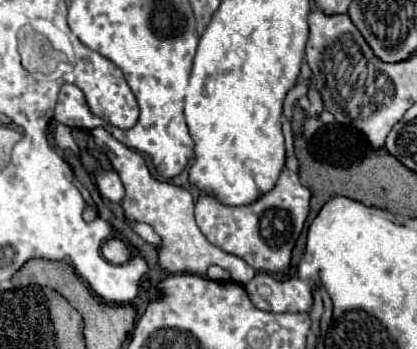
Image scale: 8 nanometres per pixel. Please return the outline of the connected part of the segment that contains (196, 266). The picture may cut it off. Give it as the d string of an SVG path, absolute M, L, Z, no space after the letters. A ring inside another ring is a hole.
M94 128L92 136L94 136L96 146L102 148L104 152L108 152L108 158L126 188L124 200L120 202L120 206L124 210L124 218L132 220L132 222L144 222L144 224L152 226L154 232L160 236L162 242L158 246L158 262L164 268L164 272L168 272L168 274L188 272L188 274L202 276L202 274L206 274L208 266L216 264L216 266L228 270L232 274L232 278L236 278L236 282L242 286L256 276L256 270L252 266L248 266L242 258L228 256L226 252L222 252L220 248L216 248L214 244L210 244L206 240L206 236L196 226L194 198L190 196L188 190L174 186L170 182L154 180L150 176L142 156L136 154L134 150L130 150L128 146L124 146L122 142L114 140L104 128Z

